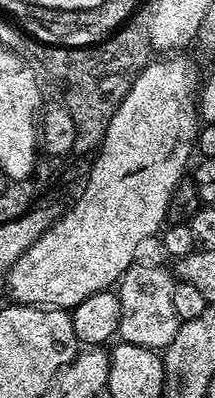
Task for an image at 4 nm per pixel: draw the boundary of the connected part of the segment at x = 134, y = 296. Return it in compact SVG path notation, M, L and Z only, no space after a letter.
M142 263L130 265L123 272L122 277L117 282L117 292L121 303L121 323L119 324L118 336L122 340L133 343L137 347L145 347L156 351L162 351L166 349L169 343L173 343L173 335L177 335L181 322L177 311L173 311L175 281L168 270L167 273L159 265L142 265Z

